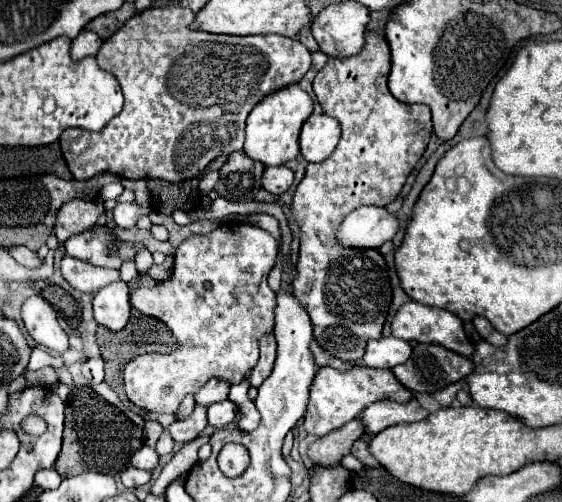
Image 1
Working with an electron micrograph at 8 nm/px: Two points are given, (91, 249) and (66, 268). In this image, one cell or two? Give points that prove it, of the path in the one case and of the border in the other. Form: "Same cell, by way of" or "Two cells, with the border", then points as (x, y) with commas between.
Two cells, with the border (66, 255), (72, 256), (73, 258), (78, 258), (79, 260), (84, 260), (85, 262), (88, 262), (89, 264), (94, 264), (95, 266), (119, 269)

